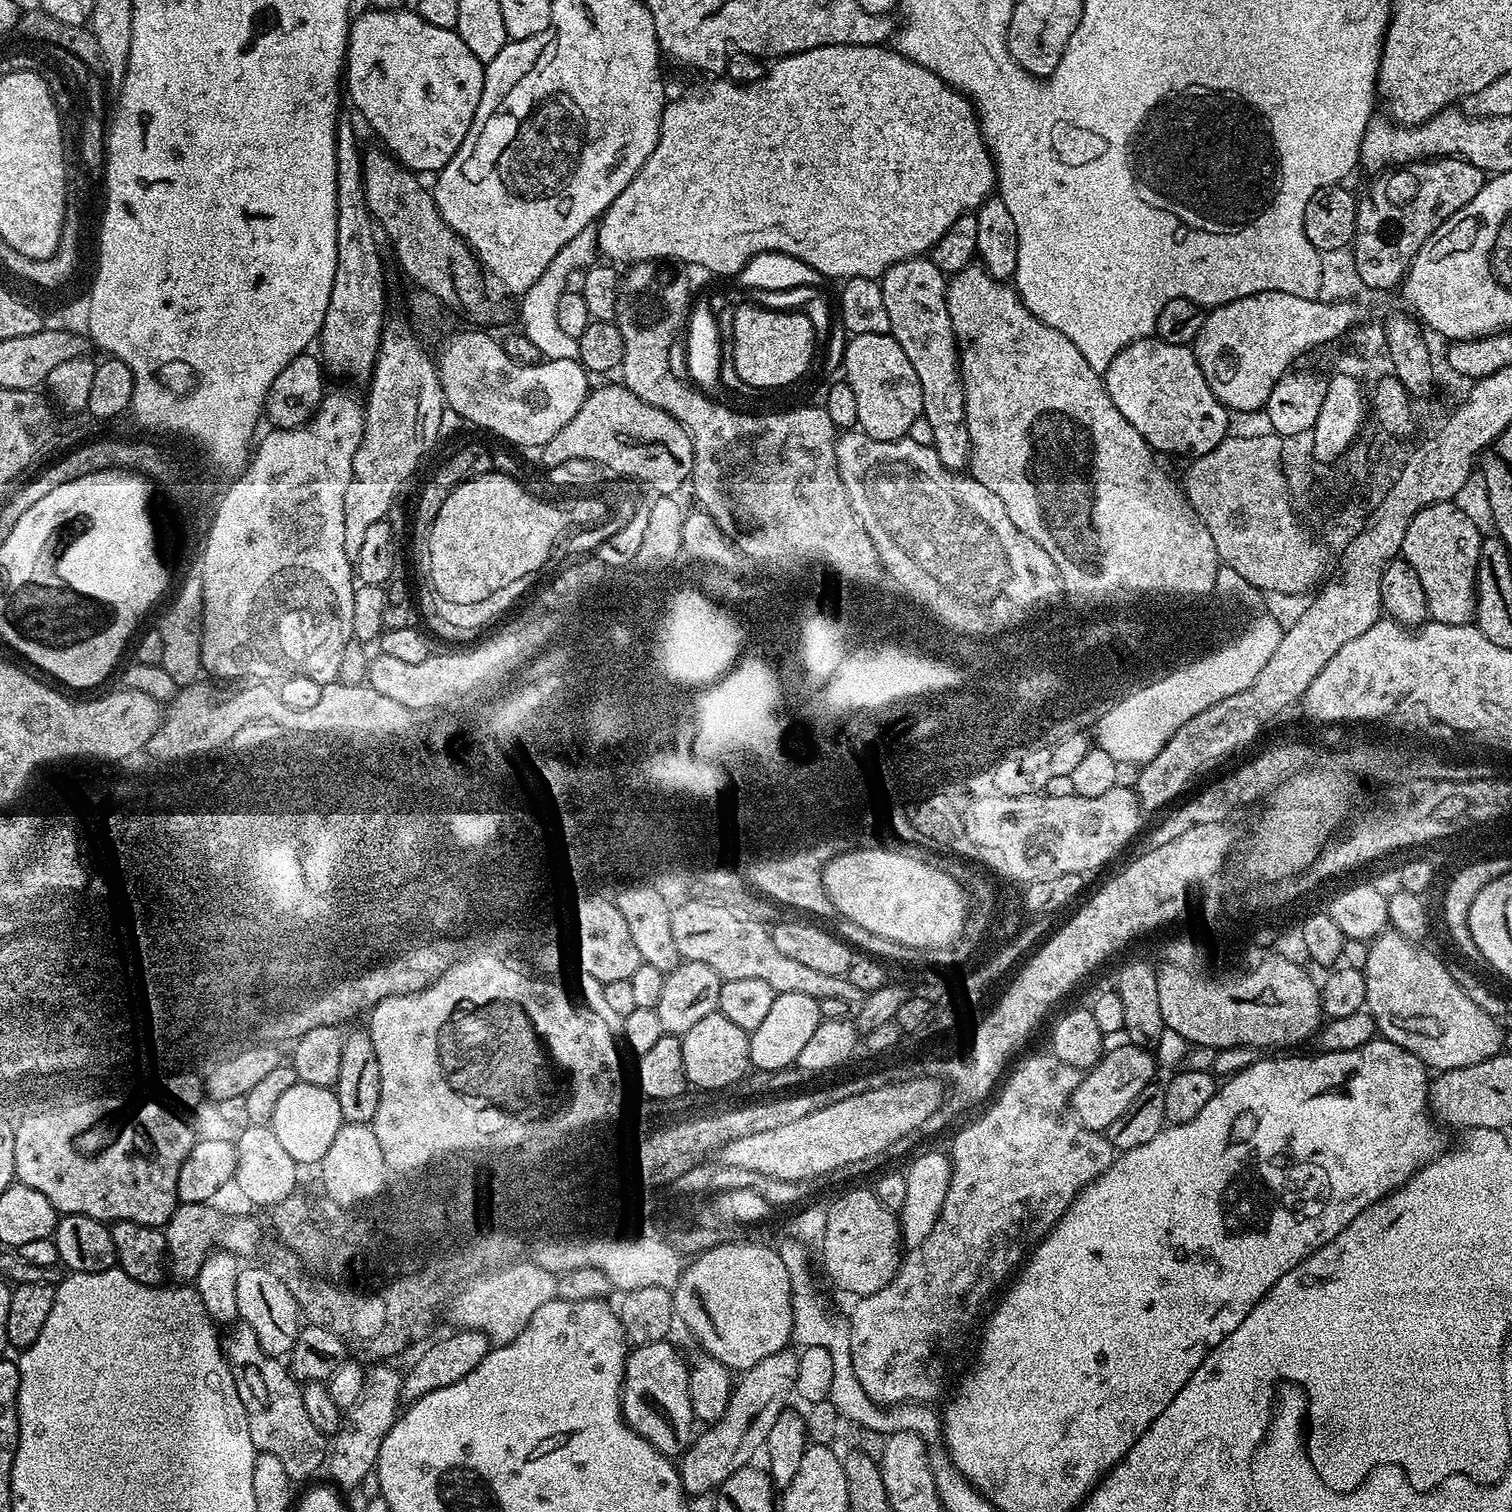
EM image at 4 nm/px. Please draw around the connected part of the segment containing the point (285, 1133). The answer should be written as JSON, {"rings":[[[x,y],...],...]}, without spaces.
{"rings":[[[299,1082],[289,1083],[285,1087],[270,1117],[274,1138],[278,1138],[280,1145],[289,1152],[290,1158],[294,1158],[297,1166],[319,1165],[320,1159],[334,1142],[334,1134],[338,1134],[344,1123],[342,1109],[332,1088]]]}

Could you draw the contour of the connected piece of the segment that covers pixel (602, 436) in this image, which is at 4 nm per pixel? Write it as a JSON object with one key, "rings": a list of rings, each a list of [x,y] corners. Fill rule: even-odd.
{"rings":[[[615,383],[604,384],[601,388],[593,387],[582,402],[578,414],[574,414],[574,418],[570,418],[570,422],[566,422],[566,426],[562,426],[562,430],[558,430],[558,434],[554,434],[554,438],[550,438],[550,442],[539,449],[538,456],[545,464],[544,468],[549,470],[570,458],[589,459],[617,477],[629,476],[632,479],[629,481],[649,484],[653,493],[676,494],[683,484],[689,483],[696,457],[690,434],[673,416],[642,402],[642,398],[625,388],[623,383]]]}

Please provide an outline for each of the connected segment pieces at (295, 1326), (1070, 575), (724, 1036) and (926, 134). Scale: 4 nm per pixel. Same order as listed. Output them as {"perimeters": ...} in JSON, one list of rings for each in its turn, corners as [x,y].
{"perimeters":[[[[241,1267],[238,1274],[237,1302],[239,1319],[248,1324],[250,1330],[254,1330],[258,1346],[262,1346],[264,1353],[277,1358],[287,1357],[302,1327],[302,1309],[294,1294],[286,1290],[286,1282],[282,1282],[282,1278],[276,1277],[269,1268]]],[[[980,262],[969,264],[948,280],[946,306],[950,310],[950,322],[954,326],[956,348],[960,352],[960,380],[964,384],[966,426],[972,443],[970,475],[982,482],[986,490],[994,490],[994,494],[1002,498],[1006,514],[1010,514],[1010,522],[1014,522],[1018,530],[1034,538],[1034,542],[1038,542],[1038,546],[1042,546],[1042,550],[1050,554],[1053,564],[1063,568],[1063,587],[1069,587],[1075,593],[1082,594],[1084,599],[1095,598],[1097,601],[1142,592],[1189,592],[1193,597],[1207,597],[1208,591],[1218,584],[1222,567],[1220,555],[1214,546],[1214,538],[1210,538],[1206,526],[1192,509],[1181,485],[1177,481],[1175,484],[1160,469],[1160,464],[1156,461],[1157,453],[1145,442],[1142,434],[1138,434],[1138,430],[1134,430],[1134,426],[1130,426],[1130,422],[1122,418],[1122,410],[1114,406],[1101,373],[1093,370],[1090,362],[1082,358],[1082,350],[1078,350],[1078,346],[1074,346],[1074,342],[1066,338],[1066,334],[1054,330],[1054,326],[1046,326],[1046,322],[1032,314],[1020,301],[1015,287],[1003,280],[995,280]]],[[[713,1010],[702,1018],[702,1022],[690,1026],[690,1030],[680,1036],[682,1046],[682,1066],[686,1070],[689,1085],[695,1088],[728,1088],[731,1089],[740,1079],[750,1072],[748,1059],[749,1033],[742,1030],[742,1026],[734,1026],[730,1018],[726,1018],[718,1010]]],[[[827,44],[826,46],[811,48],[805,52],[795,52],[789,56],[781,56],[773,64],[776,65],[769,70],[768,77],[765,80],[758,81],[757,84],[748,84],[743,88],[740,84],[731,84],[728,80],[720,80],[724,78],[712,78],[709,79],[712,81],[704,89],[696,88],[693,92],[688,92],[685,96],[678,97],[677,100],[669,99],[665,103],[662,122],[660,123],[660,137],[650,154],[650,158],[646,158],[642,170],[638,170],[638,174],[634,174],[630,186],[626,186],[626,190],[622,190],[622,194],[618,194],[618,198],[614,198],[614,202],[604,211],[604,215],[598,221],[596,247],[599,255],[605,261],[615,262],[617,265],[631,266],[645,262],[676,262],[672,260],[681,260],[684,264],[697,264],[698,267],[705,268],[706,271],[713,272],[716,276],[730,276],[732,278],[742,271],[746,264],[756,255],[763,252],[776,251],[801,259],[806,265],[812,266],[814,270],[818,270],[818,274],[824,278],[833,276],[834,279],[840,280],[839,282],[847,282],[853,276],[876,280],[883,276],[885,270],[892,264],[909,260],[911,256],[923,256],[931,253],[932,247],[938,242],[938,238],[942,238],[946,234],[946,230],[950,230],[950,226],[954,226],[954,222],[958,217],[979,208],[985,200],[993,195],[994,189],[997,187],[996,162],[988,152],[984,136],[980,132],[980,117],[977,116],[972,101],[956,88],[951,88],[945,80],[938,78],[938,74],[918,66],[910,58],[906,58],[901,54],[901,52],[879,44]]]]}

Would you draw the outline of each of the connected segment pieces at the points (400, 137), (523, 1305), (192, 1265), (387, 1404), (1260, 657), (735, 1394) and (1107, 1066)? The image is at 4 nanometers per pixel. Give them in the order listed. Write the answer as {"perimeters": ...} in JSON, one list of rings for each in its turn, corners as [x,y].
{"perimeters":[[[[372,8],[367,10],[360,17],[351,21],[348,30],[348,54],[346,57],[346,96],[352,99],[351,107],[355,109],[370,127],[376,131],[376,136],[381,140],[379,143],[399,163],[403,164],[409,172],[413,174],[421,174],[420,172],[439,173],[450,162],[450,158],[454,158],[454,154],[458,150],[458,146],[462,146],[462,142],[466,138],[466,134],[470,130],[470,126],[474,122],[474,114],[478,110],[478,102],[482,102],[482,90],[484,89],[484,70],[485,61],[474,58],[474,54],[470,54],[470,50],[466,47],[466,42],[462,42],[460,35],[455,30],[442,30],[442,26],[430,26],[430,22],[426,22],[414,10],[393,10],[390,8]]],[[[524,1260],[510,1269],[498,1269],[476,1276],[463,1285],[447,1305],[448,1320],[456,1330],[475,1330],[488,1337],[489,1345],[514,1342],[530,1318],[546,1302],[555,1299],[557,1275]]],[[[211,1203],[180,1204],[176,1213],[163,1229],[166,1245],[166,1264],[177,1276],[177,1281],[195,1281],[199,1268],[211,1253],[216,1250],[235,1253],[237,1257],[248,1256],[260,1244],[260,1224],[252,1216],[225,1214]]],[[[384,1364],[367,1369],[364,1392],[356,1404],[347,1409],[340,1431],[330,1440],[330,1451],[326,1456],[326,1472],[332,1475],[331,1483],[337,1489],[356,1488],[367,1476],[369,1479],[373,1475],[376,1459],[382,1450],[382,1442],[390,1426],[394,1426],[396,1421],[398,1415],[396,1406],[402,1402],[401,1383],[401,1373],[399,1371],[396,1373],[394,1369],[387,1368]]],[[[1275,615],[1255,624],[1253,631],[1236,640],[1231,647],[1223,648],[1208,659],[1185,668],[1170,676],[1164,684],[1158,684],[1147,691],[1139,691],[1133,695],[1133,701],[1128,700],[1120,704],[1119,709],[1110,712],[1104,718],[1098,737],[1094,744],[1099,751],[1105,752],[1117,765],[1136,764],[1143,766],[1156,757],[1158,750],[1174,738],[1178,726],[1186,726],[1194,714],[1206,710],[1214,702],[1222,702],[1222,698],[1230,698],[1228,692],[1238,694],[1236,688],[1246,690],[1244,684],[1250,686],[1257,677],[1256,669],[1265,661],[1270,662],[1270,654],[1278,650],[1278,642],[1282,635],[1282,624],[1279,624]]],[[[785,1350],[770,1354],[770,1358],[762,1358],[762,1362],[739,1373],[722,1418],[715,1424],[707,1425],[703,1429],[705,1432],[695,1437],[679,1461],[680,1481],[689,1497],[715,1493],[720,1484],[734,1474],[734,1470],[747,1468],[755,1461],[752,1459],[756,1451],[759,1453],[763,1449],[778,1414],[786,1411],[788,1399],[793,1399],[798,1364],[799,1355]]],[[[1123,1042],[1117,1048],[1109,1047],[1094,1067],[1081,1075],[1080,1085],[1072,1091],[1070,1107],[1080,1124],[1092,1132],[1103,1133],[1142,1094],[1145,1086],[1157,1079],[1156,1057],[1147,1047],[1131,1042]]]]}

